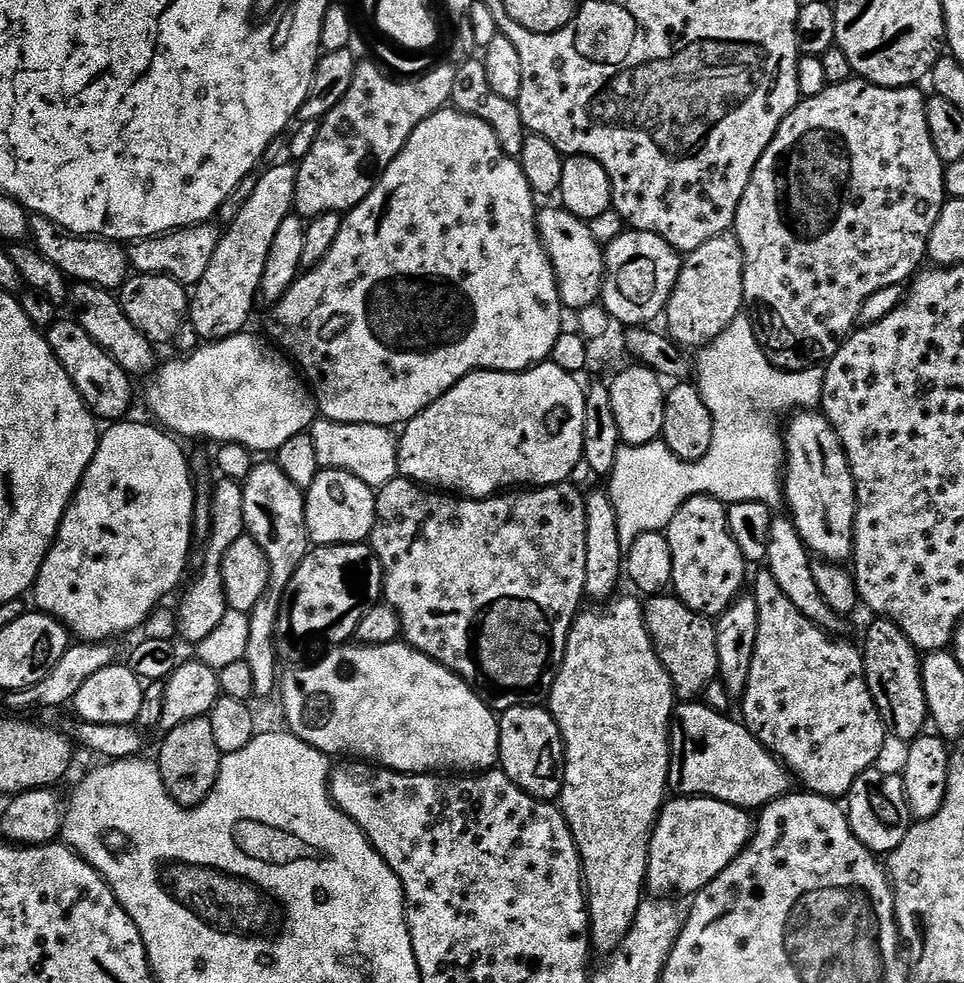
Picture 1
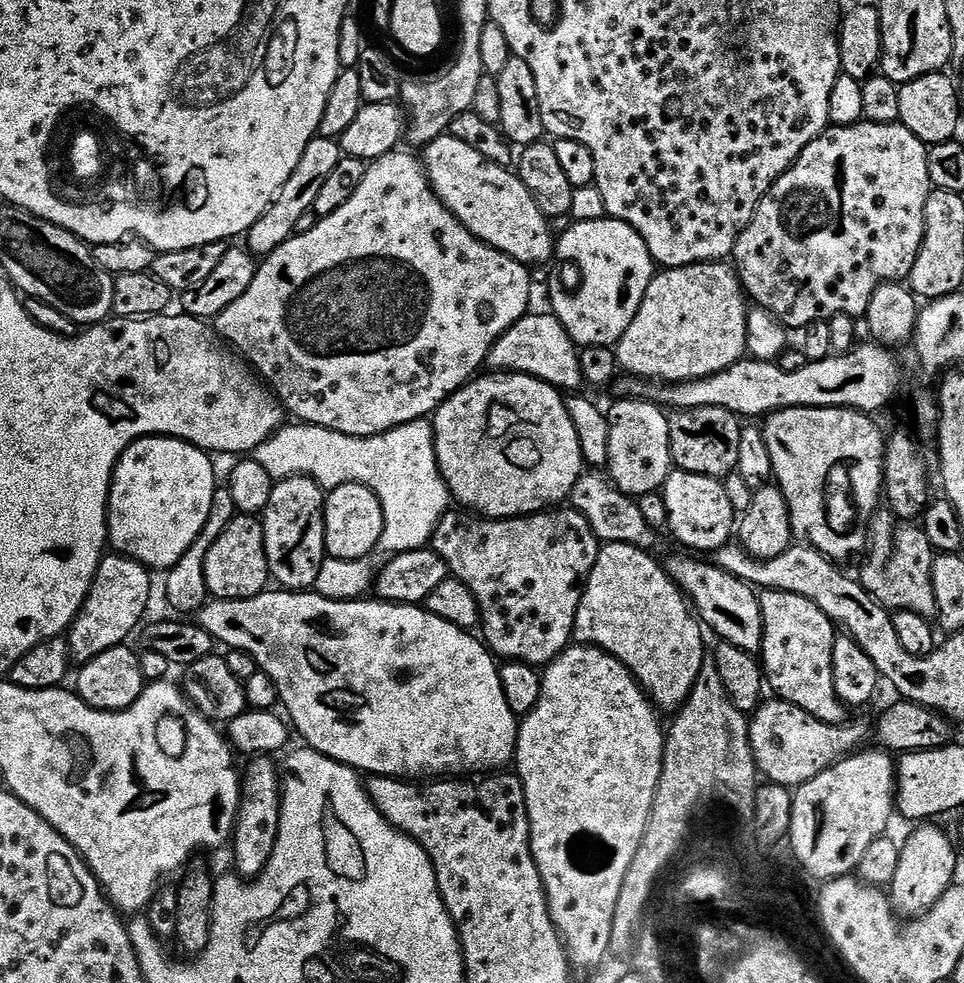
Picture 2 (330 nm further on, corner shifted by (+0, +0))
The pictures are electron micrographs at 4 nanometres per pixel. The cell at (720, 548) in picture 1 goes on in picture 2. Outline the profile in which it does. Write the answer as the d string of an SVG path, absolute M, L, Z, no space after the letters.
M673 470L666 478L662 495L668 511L667 531L672 532L678 543L688 547L685 549L696 554L714 554L733 539L738 513L717 477Z

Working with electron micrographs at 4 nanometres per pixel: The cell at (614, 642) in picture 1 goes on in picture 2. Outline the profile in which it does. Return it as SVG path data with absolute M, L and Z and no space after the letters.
M605 543L601 547L578 606L575 643L591 644L618 658L618 662L632 671L632 677L640 683L648 699L661 713L675 714L688 700L690 690L694 690L694 682L698 682L698 674L706 662L704 636L705 629L694 615L689 601L685 600L680 587L664 571L659 559L656 561L652 554L635 548L633 544Z

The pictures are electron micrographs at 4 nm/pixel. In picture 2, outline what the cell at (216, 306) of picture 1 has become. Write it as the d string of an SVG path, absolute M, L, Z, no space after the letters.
M317 135L316 139L309 142L306 150L302 150L302 162L298 162L294 174L290 174L286 186L282 186L282 190L262 214L262 218L258 218L254 226L248 229L246 248L252 256L256 258L269 256L274 250L278 250L278 246L282 246L291 236L296 235L296 227L302 214L312 211L314 198L318 198L326 178L330 178L330 173L333 172L334 166L338 166L341 158L339 139L331 140Z

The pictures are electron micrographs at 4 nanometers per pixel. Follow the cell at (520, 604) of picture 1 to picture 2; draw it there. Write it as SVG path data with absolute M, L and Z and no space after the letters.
M450 510L434 530L430 547L446 562L449 573L473 592L480 608L479 623L484 628L483 643L501 661L521 660L523 664L547 666L573 643L576 615L584 585L594 570L602 544L581 512L545 510L513 520L489 520L464 510Z

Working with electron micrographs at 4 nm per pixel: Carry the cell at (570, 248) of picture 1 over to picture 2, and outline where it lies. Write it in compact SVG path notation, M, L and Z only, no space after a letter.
M450 134L442 135L434 142L423 145L422 152L422 163L428 173L428 182L436 191L436 196L460 219L462 226L470 230L470 234L477 236L482 243L505 252L507 256L525 266L544 264L547 260L549 263L553 259L556 240L554 232L552 236L551 226L548 225L551 224L549 217L544 216L542 210L538 210L538 202L534 202L530 190L526 190L515 171L482 158L478 150L466 146L466 142L458 142L458 138Z

